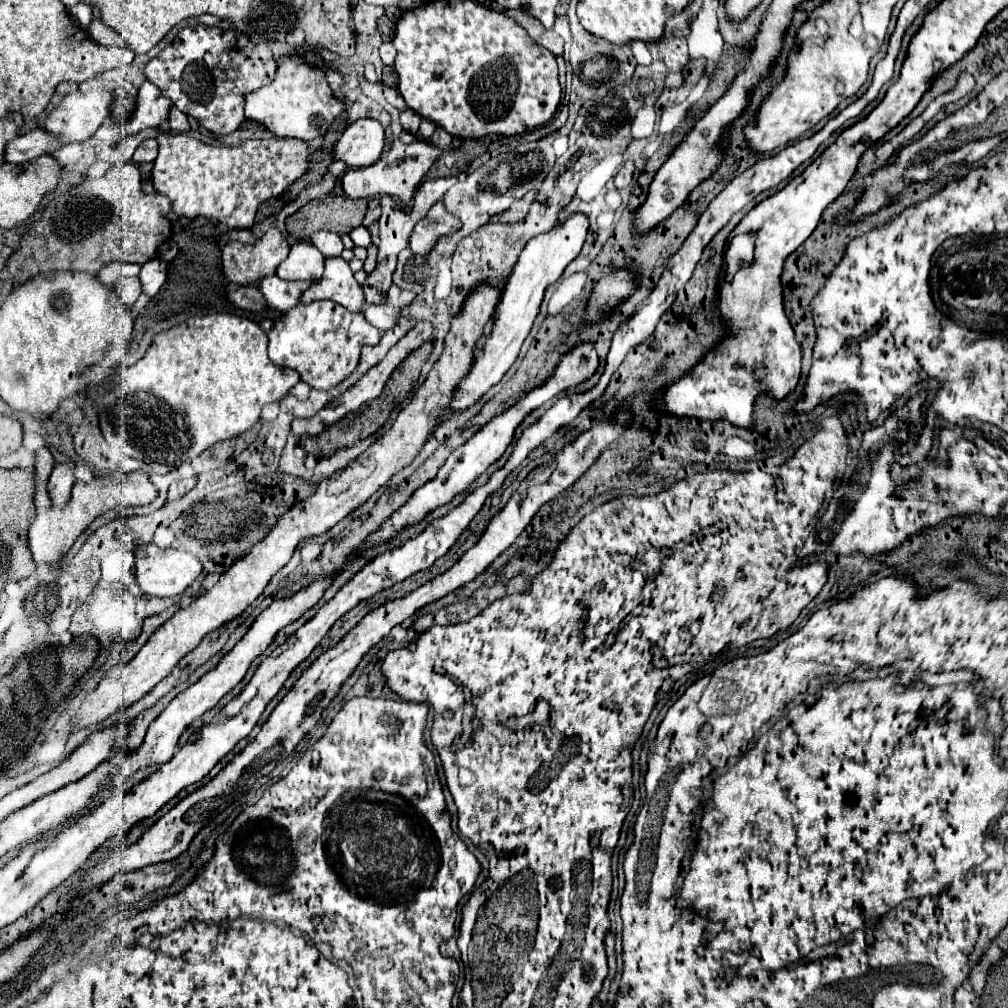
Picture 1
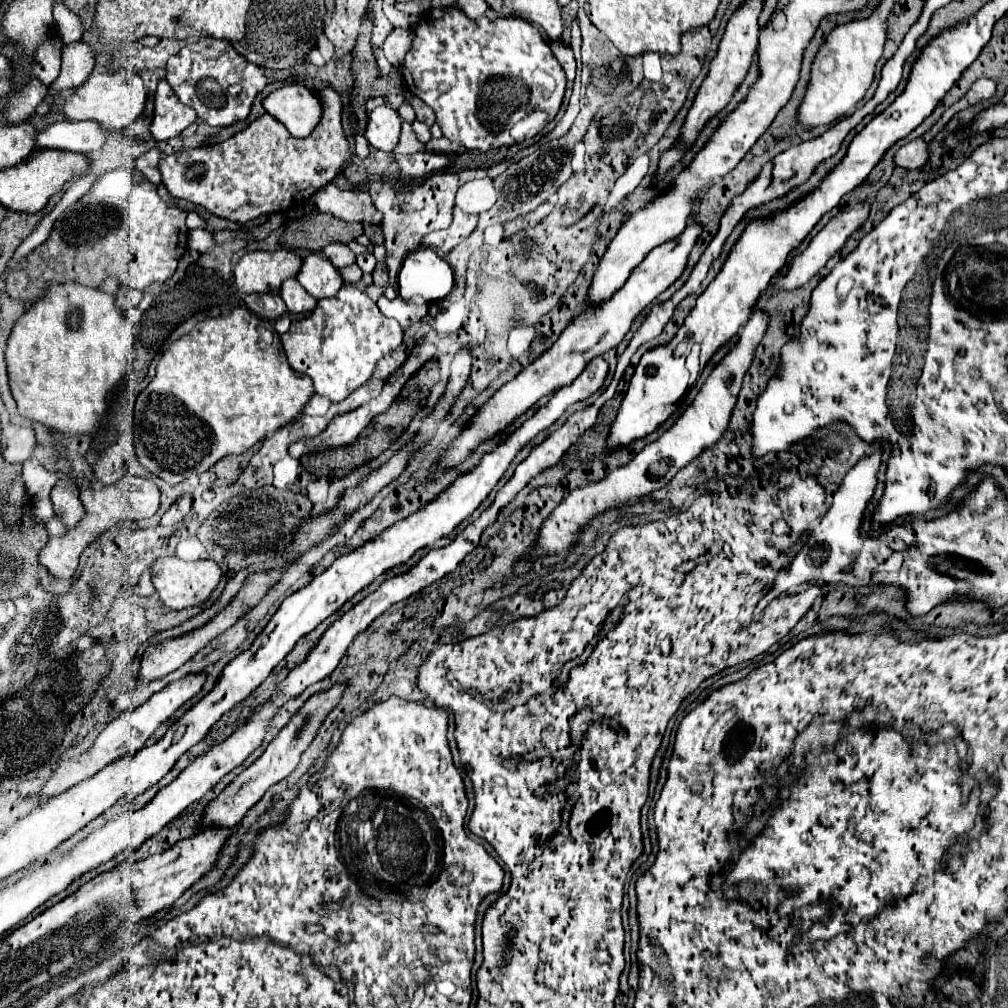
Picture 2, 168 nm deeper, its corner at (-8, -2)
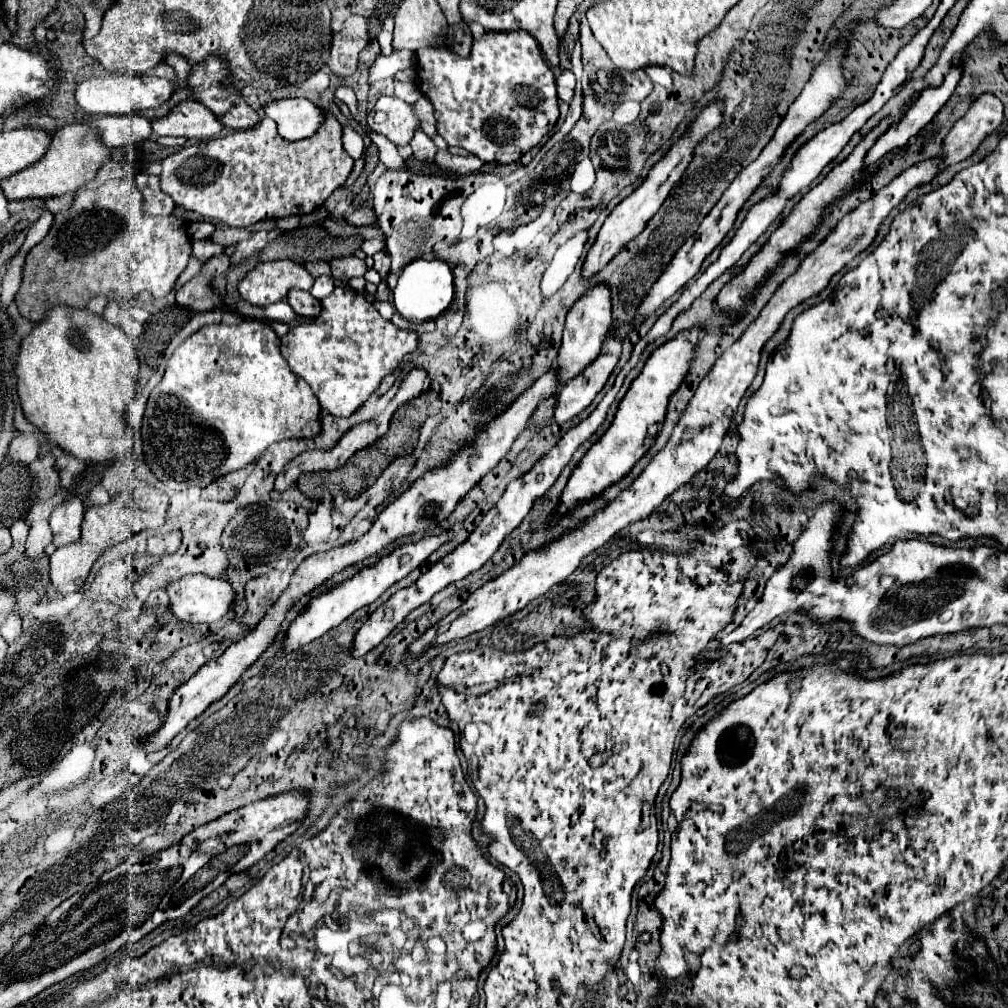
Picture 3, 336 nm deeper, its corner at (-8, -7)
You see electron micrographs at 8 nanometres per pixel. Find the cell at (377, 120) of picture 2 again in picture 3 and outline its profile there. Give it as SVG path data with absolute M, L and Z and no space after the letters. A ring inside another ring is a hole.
M397 96L379 98L373 110L367 114L367 124L373 132L389 138L397 148L407 146L419 126L411 106Z

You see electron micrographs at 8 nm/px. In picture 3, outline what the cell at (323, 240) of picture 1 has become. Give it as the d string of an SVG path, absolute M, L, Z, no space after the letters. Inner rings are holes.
M355 256L333 258L333 260L329 260L329 266L331 266L333 278L337 278L341 282L347 282L349 278L355 278L355 276L363 276L365 270L367 270L365 262L355 258Z

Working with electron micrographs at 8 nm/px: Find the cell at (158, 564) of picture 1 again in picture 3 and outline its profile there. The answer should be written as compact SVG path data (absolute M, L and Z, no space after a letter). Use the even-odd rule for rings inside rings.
M187 574L175 582L169 582L165 592L169 596L169 610L173 612L173 616L189 624L213 624L221 620L227 614L229 604L233 602L233 596L235 596L227 580L211 578L207 574Z

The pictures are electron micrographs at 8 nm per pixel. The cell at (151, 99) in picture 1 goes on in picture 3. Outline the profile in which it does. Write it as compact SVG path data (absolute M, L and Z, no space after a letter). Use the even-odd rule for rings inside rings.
M195 100L179 102L163 118L153 120L153 132L157 136L187 136L209 140L223 130L223 124L215 120L209 108L203 108Z

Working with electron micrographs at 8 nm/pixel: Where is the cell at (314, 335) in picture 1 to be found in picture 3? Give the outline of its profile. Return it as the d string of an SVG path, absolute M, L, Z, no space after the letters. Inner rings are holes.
M337 282L331 296L321 300L321 314L311 324L291 326L291 330L281 338L281 352L289 362L289 368L301 376L315 396L319 398L321 408L333 416L351 416L357 408L363 406L367 396L379 386L381 378L393 372L405 354L417 348L417 332L401 330L389 320L383 320L375 306L365 298L365 294L355 292L345 282Z

